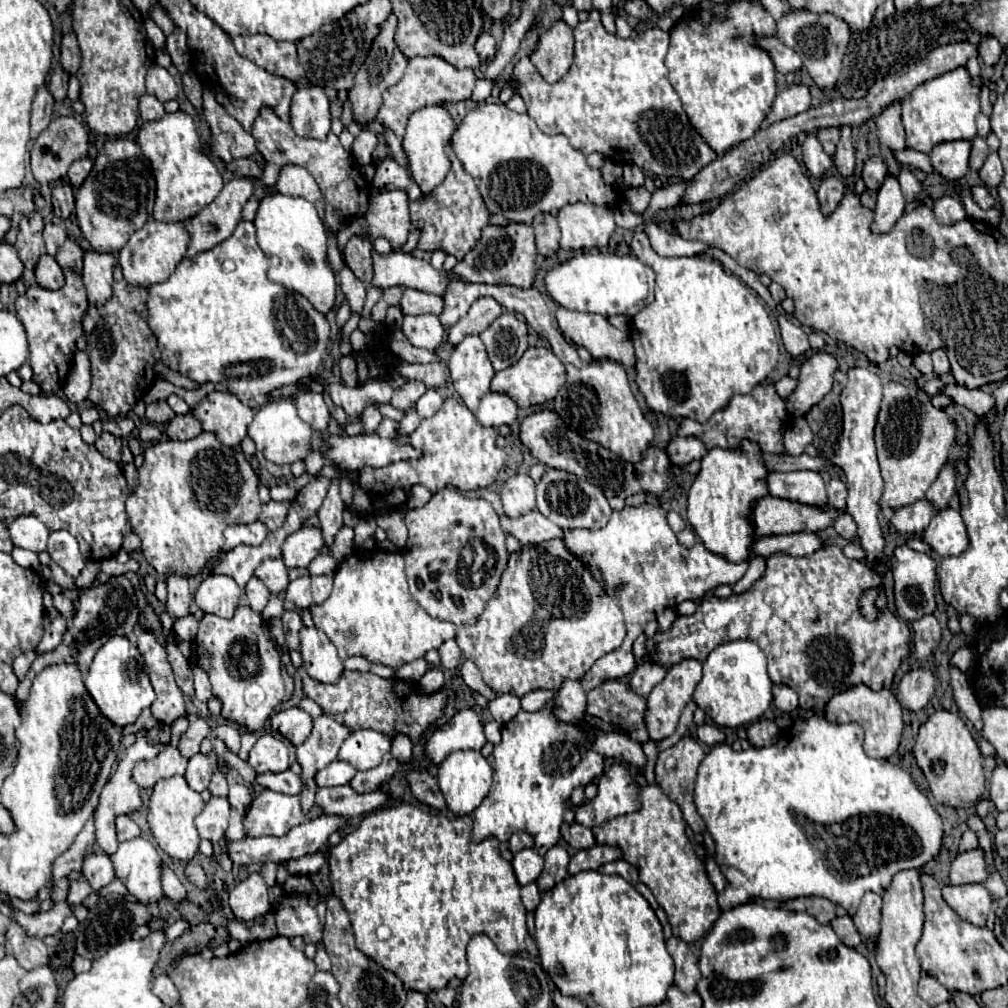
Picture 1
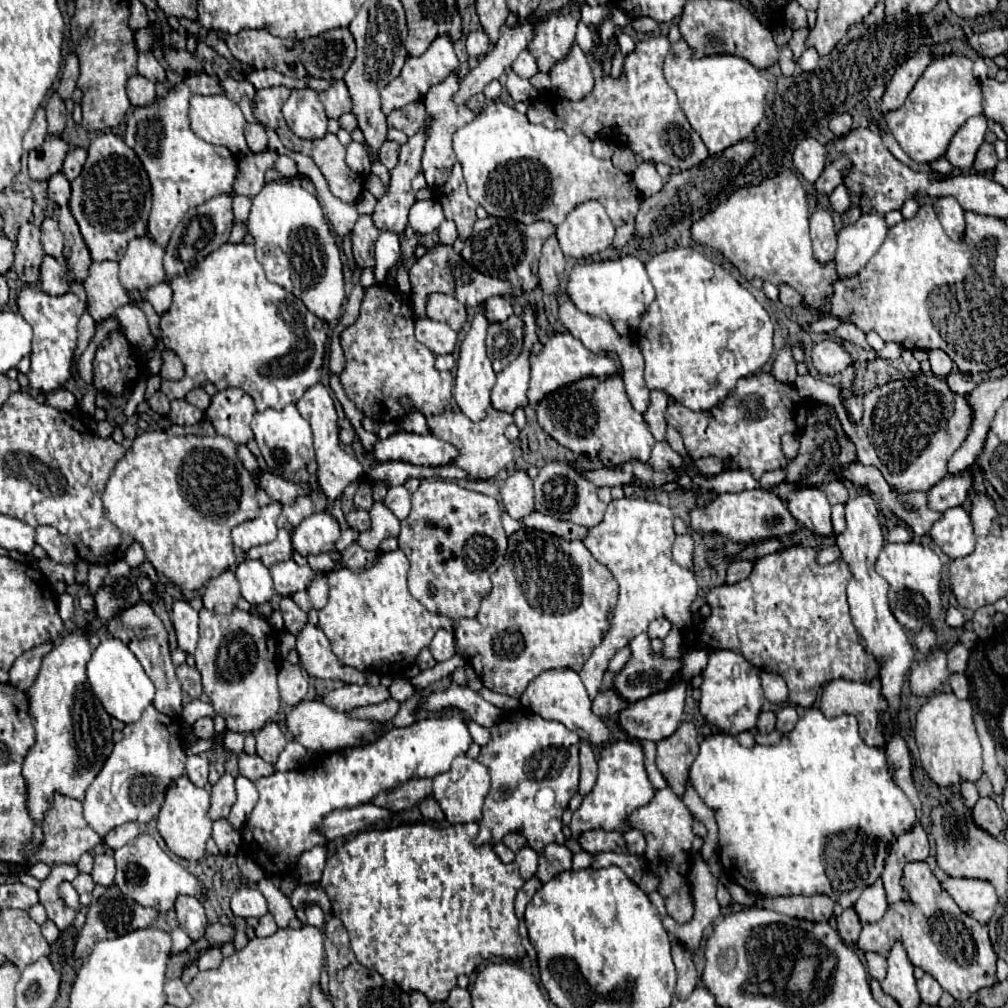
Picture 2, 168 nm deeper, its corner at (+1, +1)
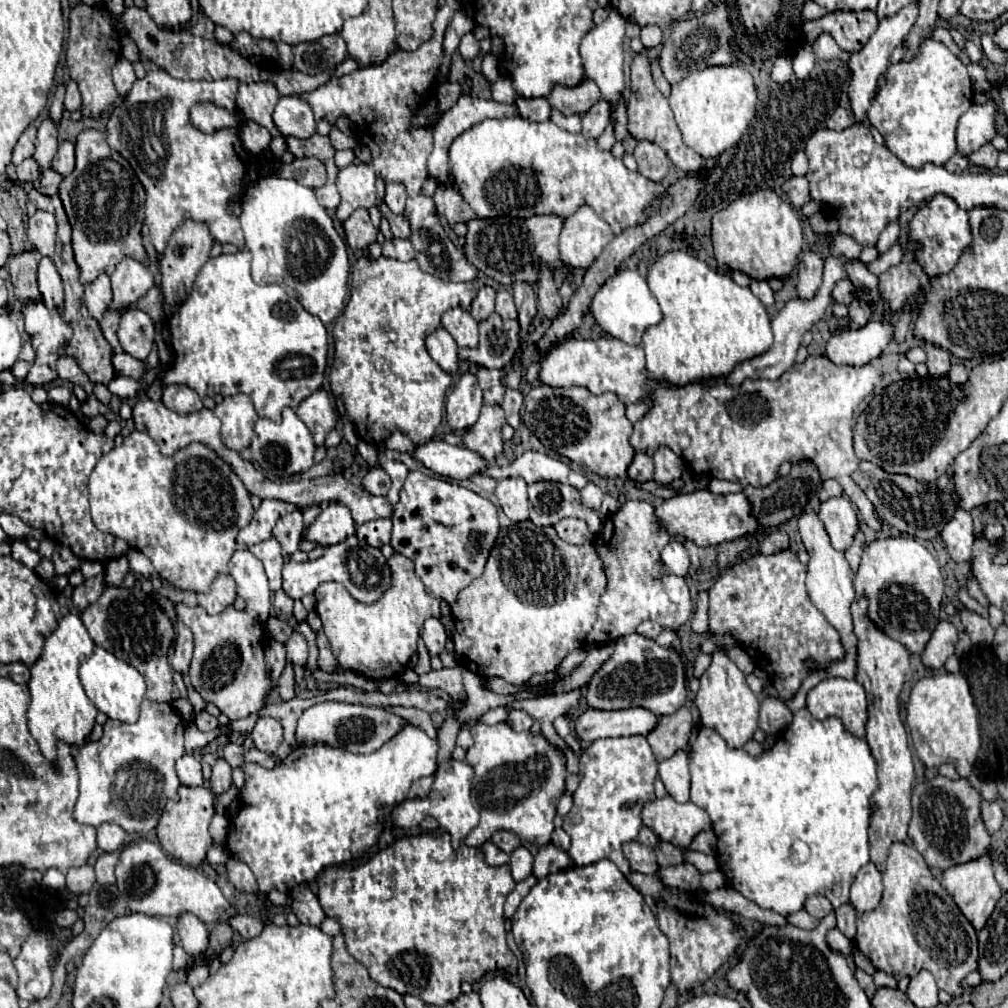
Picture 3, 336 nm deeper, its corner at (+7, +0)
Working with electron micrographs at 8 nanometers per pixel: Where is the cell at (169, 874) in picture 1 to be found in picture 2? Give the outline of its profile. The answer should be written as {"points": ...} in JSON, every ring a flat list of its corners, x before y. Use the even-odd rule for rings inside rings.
{"points":[[179,896,179,900,175,902,175,912,179,918,179,926,187,932,191,940,199,940,205,936,207,916,199,900,191,896]]}

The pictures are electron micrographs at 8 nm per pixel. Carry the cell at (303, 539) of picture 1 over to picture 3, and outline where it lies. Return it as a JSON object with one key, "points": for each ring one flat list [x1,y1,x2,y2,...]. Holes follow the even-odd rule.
{"points":[[329,503,321,515,305,527,305,539,311,543,319,543,323,547,337,545,349,535,355,533,355,521,347,507,339,503]]}

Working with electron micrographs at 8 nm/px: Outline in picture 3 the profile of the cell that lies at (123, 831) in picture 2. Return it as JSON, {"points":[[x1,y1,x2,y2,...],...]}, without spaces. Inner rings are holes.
{"points":[[103,823,97,829,97,847,101,851,107,851,107,853,119,851,123,847,123,843,125,843,125,837,127,837,127,833,119,825]]}

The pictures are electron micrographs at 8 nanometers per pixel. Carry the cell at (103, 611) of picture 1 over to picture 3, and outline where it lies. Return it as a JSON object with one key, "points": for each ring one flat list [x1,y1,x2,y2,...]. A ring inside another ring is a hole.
{"points":[[119,557,119,559,113,559,109,563,105,563,105,585,117,585,121,587,125,575,129,573,129,563,127,563,127,557]]}

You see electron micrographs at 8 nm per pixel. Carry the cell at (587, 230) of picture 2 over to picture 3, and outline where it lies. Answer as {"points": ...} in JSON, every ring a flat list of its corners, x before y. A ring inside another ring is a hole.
{"points":[[581,207,563,223,559,237,561,261,567,267,587,269,611,239,611,227,599,219,593,209]]}

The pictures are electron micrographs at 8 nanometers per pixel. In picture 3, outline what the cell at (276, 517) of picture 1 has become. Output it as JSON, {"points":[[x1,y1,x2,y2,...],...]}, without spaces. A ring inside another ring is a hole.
{"points":[[295,509,277,521,277,525,273,527,273,537,281,543,283,555,291,555,299,549,303,529,305,529,305,523,303,523,301,509]]}

